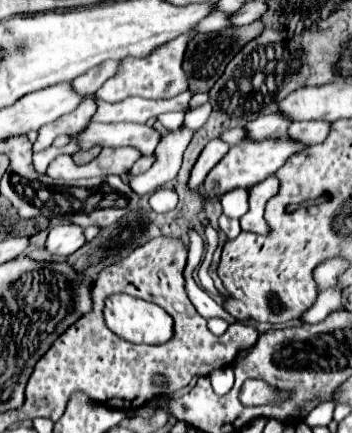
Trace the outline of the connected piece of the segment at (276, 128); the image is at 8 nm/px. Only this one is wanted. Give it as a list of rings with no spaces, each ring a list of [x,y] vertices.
[[[272,101],[270,105],[262,105],[258,116],[254,121],[250,121],[246,125],[250,139],[276,139],[276,137],[284,137],[288,127],[290,127],[290,119],[287,119],[278,112],[278,105]]]

